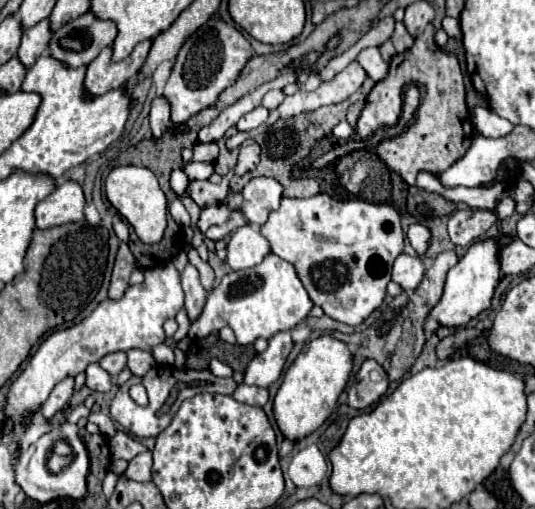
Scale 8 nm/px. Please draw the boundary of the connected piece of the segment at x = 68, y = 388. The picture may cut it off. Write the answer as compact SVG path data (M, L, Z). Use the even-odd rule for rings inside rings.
M68 377L52 389L48 401L42 405L42 415L44 415L46 421L50 421L68 403L68 399L72 397L72 387L74 387L74 379Z

